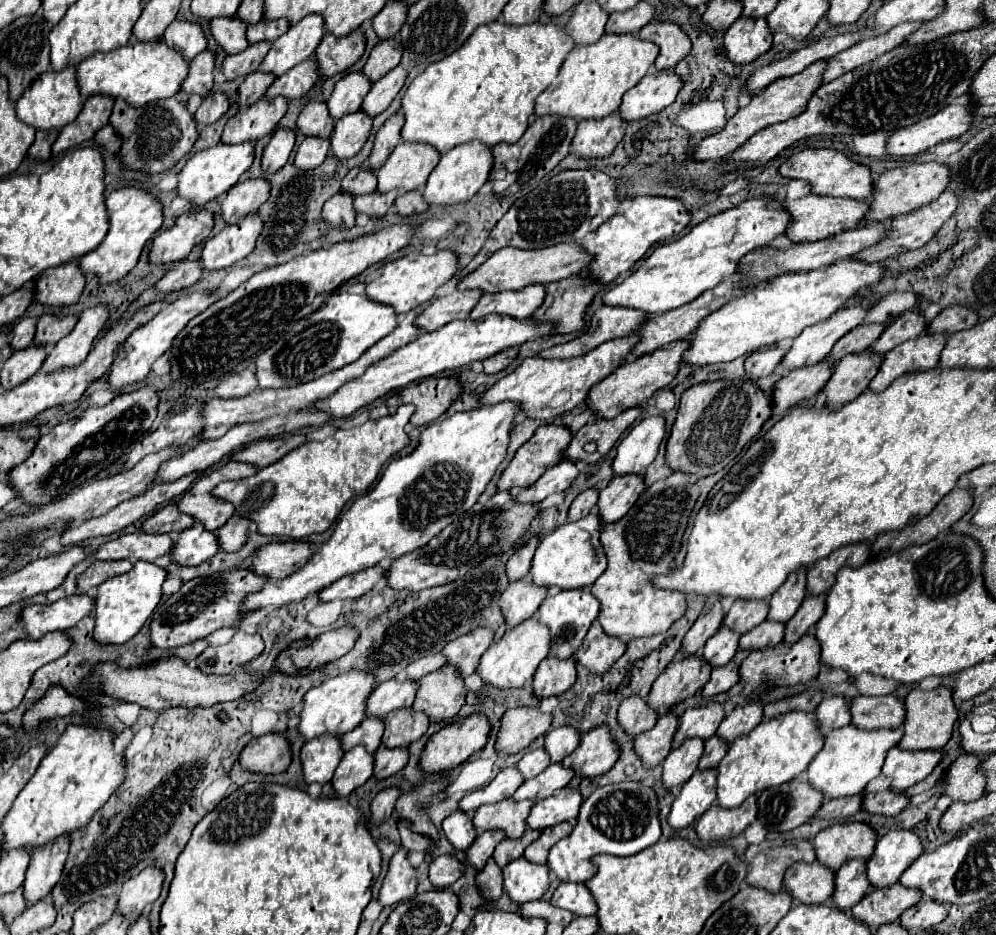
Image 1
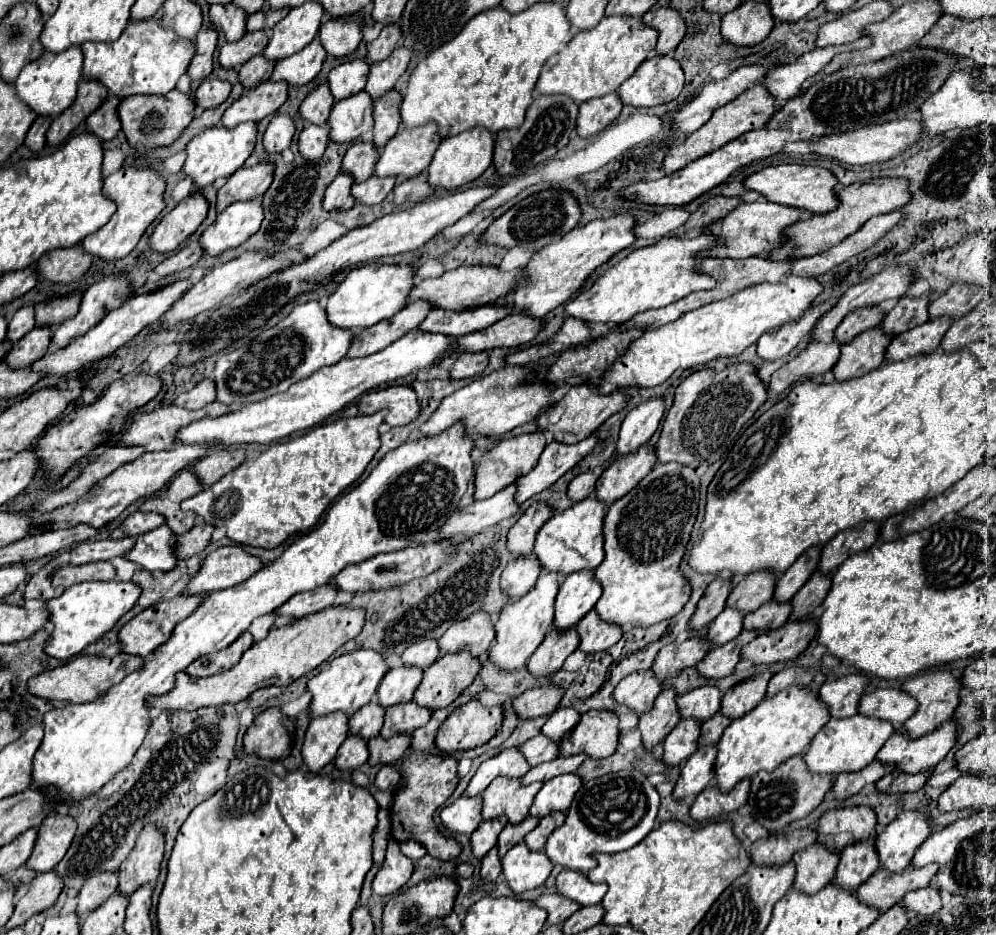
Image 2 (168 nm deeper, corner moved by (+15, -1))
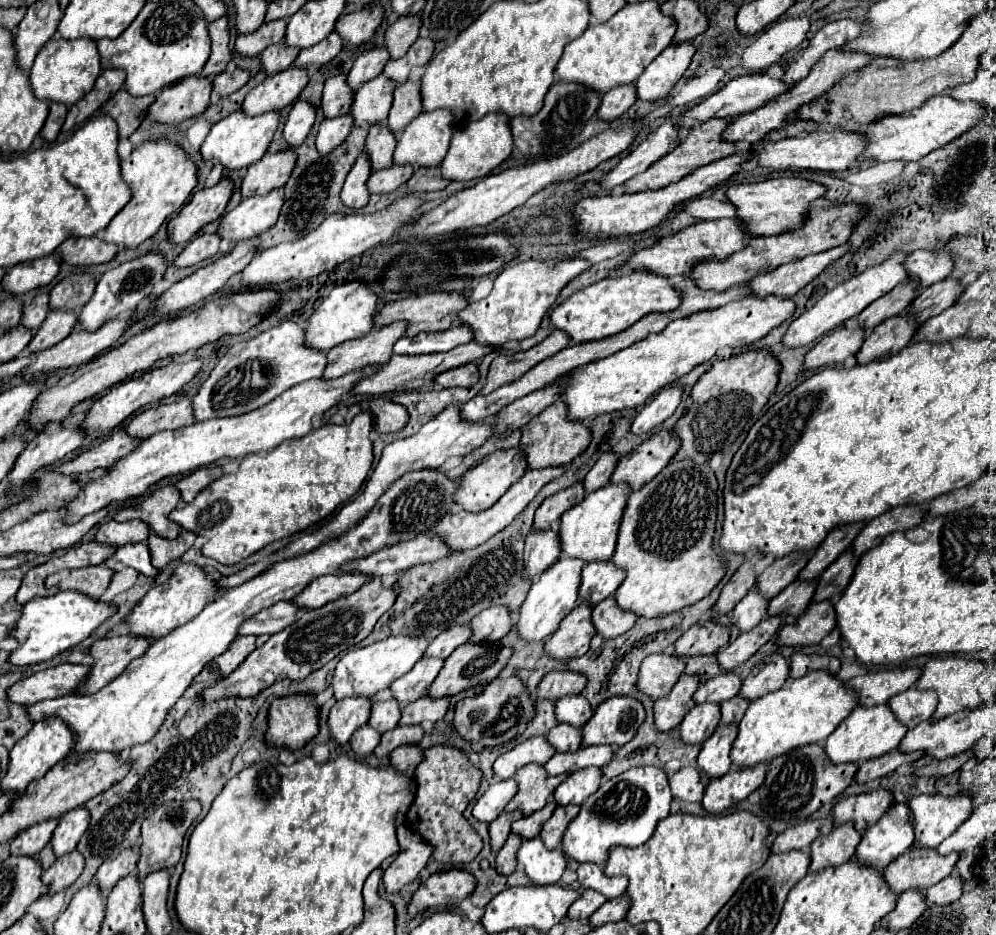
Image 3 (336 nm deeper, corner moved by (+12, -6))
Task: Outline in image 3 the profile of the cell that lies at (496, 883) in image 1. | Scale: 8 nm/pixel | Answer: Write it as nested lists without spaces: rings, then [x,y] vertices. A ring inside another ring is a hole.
[[[510,834],[508,844],[504,844],[504,848],[496,854],[496,870],[500,874],[512,874],[516,870],[516,852],[522,844],[522,838],[518,834]]]

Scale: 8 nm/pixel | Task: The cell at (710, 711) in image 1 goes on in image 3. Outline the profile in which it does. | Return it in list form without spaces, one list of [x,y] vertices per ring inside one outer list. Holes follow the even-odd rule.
[[[724,672],[720,676],[714,676],[698,686],[694,692],[694,702],[716,702],[722,704],[730,696],[736,696],[740,692],[742,680],[734,672]]]

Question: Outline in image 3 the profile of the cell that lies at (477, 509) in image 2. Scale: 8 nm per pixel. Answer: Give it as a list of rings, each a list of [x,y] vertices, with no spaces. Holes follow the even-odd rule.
[[[420,534],[420,536],[412,538],[412,540],[404,540],[404,542],[398,542],[398,544],[392,544],[392,546],[384,546],[382,550],[372,552],[372,554],[364,556],[364,558],[350,560],[350,562],[342,564],[340,570],[346,572],[346,574],[358,572],[358,574],[366,574],[366,576],[398,574],[398,572],[402,572],[402,570],[408,570],[408,568],[416,566],[416,564],[434,562],[434,560],[438,560],[438,558],[444,558],[446,554],[452,554],[452,552],[448,552],[448,548],[444,548],[444,544],[440,544],[440,540],[436,540],[436,536],[430,538],[430,536],[422,536],[422,534]]]

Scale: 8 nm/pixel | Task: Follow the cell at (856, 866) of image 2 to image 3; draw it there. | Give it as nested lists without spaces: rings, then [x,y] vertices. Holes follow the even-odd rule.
[[[908,802],[892,804],[886,814],[864,830],[856,858],[868,866],[888,866],[914,844],[914,820]]]

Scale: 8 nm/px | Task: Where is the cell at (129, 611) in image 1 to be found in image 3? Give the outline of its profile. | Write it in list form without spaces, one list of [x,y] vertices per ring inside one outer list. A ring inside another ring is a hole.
[[[58,592],[48,598],[34,598],[22,606],[22,616],[14,624],[10,636],[16,638],[20,644],[14,648],[8,656],[8,662],[14,666],[28,666],[28,664],[38,664],[44,660],[54,658],[60,652],[70,650],[72,646],[80,644],[84,638],[90,636],[90,632],[100,626],[108,616],[116,612],[112,604],[104,604],[98,600],[92,600],[88,596],[80,596],[80,592]]]

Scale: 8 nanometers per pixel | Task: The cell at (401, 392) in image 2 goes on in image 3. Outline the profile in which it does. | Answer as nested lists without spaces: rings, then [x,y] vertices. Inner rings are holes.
[[[382,398],[364,400],[364,402],[358,402],[358,404],[350,406],[344,422],[348,424],[358,412],[370,412],[374,416],[374,428],[380,434],[398,432],[408,422],[408,412],[404,412],[404,406],[394,404],[390,400],[382,400]]]

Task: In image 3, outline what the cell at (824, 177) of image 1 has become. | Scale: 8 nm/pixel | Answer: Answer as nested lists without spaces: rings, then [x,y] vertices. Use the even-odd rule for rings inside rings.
[[[776,178],[754,184],[734,184],[726,190],[726,198],[736,208],[736,218],[742,222],[746,234],[750,238],[778,234],[796,228],[796,224],[804,218],[810,202],[820,198],[826,192],[822,184],[808,182],[802,178]]]

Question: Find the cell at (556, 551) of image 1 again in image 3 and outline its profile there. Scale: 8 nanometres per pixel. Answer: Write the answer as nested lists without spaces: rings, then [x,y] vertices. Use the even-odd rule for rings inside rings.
[[[610,482],[596,492],[588,494],[580,504],[572,506],[568,512],[560,518],[560,542],[562,542],[562,554],[568,558],[582,558],[586,562],[592,560],[610,560],[616,548],[618,528],[622,522],[622,514],[628,502],[632,488],[626,482]]]

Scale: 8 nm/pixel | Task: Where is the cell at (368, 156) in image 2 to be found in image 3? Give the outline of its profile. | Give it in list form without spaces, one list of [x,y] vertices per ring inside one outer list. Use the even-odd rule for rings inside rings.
[[[386,122],[372,124],[366,140],[366,152],[372,160],[372,170],[386,168],[388,164],[392,164],[394,148],[396,148],[396,136],[388,128],[388,124]]]

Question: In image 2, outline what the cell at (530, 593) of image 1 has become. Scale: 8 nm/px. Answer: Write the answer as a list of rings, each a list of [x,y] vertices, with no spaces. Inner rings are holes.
[[[533,555],[525,559],[513,559],[501,575],[501,589],[503,593],[507,593],[509,599],[521,599],[525,593],[531,591],[531,587],[535,587],[539,573],[541,567],[537,567]]]

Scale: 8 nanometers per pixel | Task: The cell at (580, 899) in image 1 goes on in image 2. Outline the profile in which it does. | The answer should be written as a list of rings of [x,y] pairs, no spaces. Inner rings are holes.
[[[561,871],[557,877],[557,895],[563,895],[581,907],[601,903],[601,895],[605,895],[605,887],[597,883],[589,883],[583,873],[577,871]]]

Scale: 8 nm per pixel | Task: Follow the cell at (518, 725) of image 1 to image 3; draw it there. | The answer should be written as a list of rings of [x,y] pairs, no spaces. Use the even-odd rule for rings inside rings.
[[[552,670],[548,672],[538,686],[538,700],[552,698],[558,700],[566,694],[580,694],[586,686],[586,676],[574,670]]]

